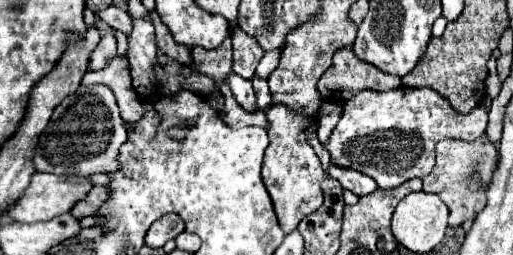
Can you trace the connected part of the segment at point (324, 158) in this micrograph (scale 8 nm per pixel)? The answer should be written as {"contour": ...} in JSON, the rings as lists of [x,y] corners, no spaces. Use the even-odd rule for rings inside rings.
{"contour":[[[315,135],[309,139],[309,143],[315,150],[316,154],[319,156],[322,167],[324,171],[326,171],[331,166],[330,154],[318,140],[319,139],[317,135]]]}

